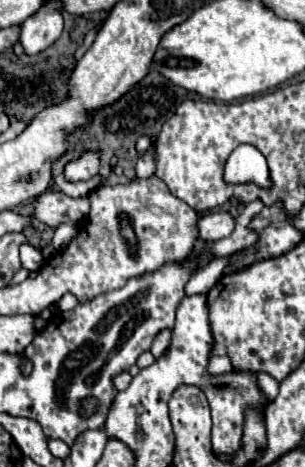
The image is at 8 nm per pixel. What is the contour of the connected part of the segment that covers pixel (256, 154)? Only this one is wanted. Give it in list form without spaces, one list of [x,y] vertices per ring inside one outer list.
[[[238,145],[226,165],[224,165],[224,181],[238,185],[238,183],[254,183],[262,189],[272,187],[270,169],[266,157],[252,145]]]

